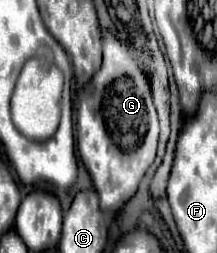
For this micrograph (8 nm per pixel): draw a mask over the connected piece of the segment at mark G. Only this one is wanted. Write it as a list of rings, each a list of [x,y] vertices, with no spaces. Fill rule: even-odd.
[[[108,34],[102,40],[102,68],[88,86],[80,90],[76,102],[78,152],[100,196],[100,210],[120,212],[136,194],[142,176],[154,162],[160,128],[144,72],[138,68],[128,48],[114,36]]]

